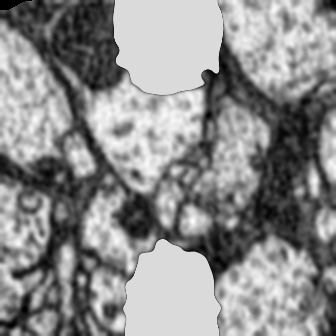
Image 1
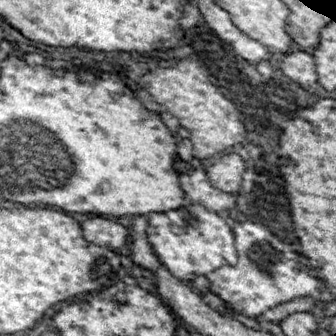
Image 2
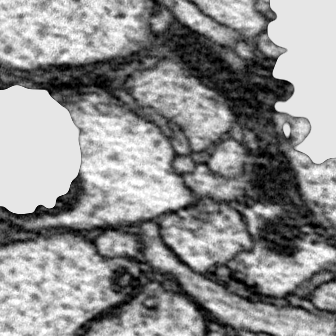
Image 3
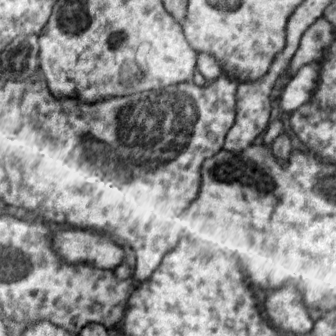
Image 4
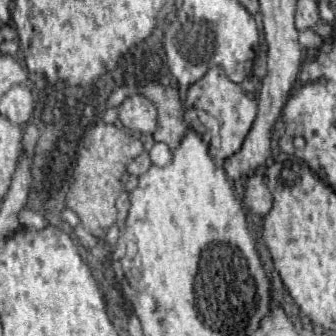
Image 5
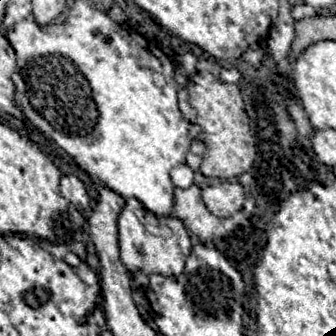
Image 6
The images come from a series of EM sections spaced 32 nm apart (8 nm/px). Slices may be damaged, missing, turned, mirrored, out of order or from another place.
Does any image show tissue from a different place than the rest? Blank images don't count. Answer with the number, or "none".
4

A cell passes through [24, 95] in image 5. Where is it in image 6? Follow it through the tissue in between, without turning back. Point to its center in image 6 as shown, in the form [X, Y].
[330, 146]

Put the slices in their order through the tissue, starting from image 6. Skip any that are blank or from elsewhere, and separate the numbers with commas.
6, 5, 3, 2, 1

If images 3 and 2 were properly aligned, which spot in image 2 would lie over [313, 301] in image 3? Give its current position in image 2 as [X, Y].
[284, 328]

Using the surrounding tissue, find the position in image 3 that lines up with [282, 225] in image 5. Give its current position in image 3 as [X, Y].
[78, 258]

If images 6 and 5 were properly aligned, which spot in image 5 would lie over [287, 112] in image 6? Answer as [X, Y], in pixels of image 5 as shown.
[37, 155]

